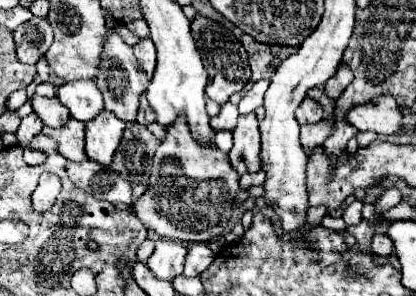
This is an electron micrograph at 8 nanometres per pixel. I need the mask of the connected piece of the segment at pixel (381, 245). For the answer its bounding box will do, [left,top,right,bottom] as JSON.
[371,234,393,256]

